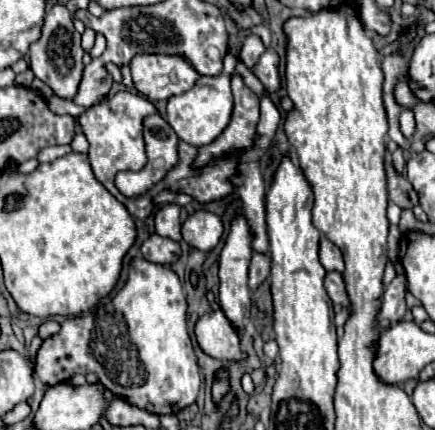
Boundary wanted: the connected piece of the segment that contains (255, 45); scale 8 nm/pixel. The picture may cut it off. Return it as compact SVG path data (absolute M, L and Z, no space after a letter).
M250 35L250 41L244 41L244 43L242 43L242 49L240 49L240 55L238 55L238 57L240 57L240 61L242 61L248 69L252 69L264 51L266 51L266 49L264 49L262 41L260 41L256 35Z

